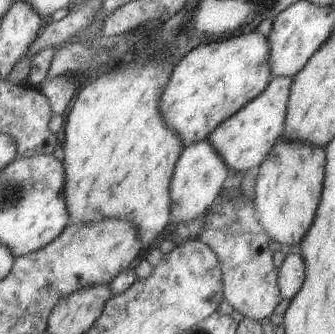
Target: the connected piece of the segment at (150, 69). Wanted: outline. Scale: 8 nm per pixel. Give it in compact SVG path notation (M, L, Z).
M147 58L147 60L127 61L121 64L117 72L105 72L101 78L91 79L91 83L83 87L77 94L71 110L64 118L63 130L63 171L65 184L65 208L72 224L91 224L103 218L119 218L133 224L137 236L141 240L141 247L145 248L162 234L165 228L171 225L171 212L169 212L169 182L174 166L184 148L179 142L179 136L161 120L159 114L159 98L163 88L169 80L169 74L178 59Z

